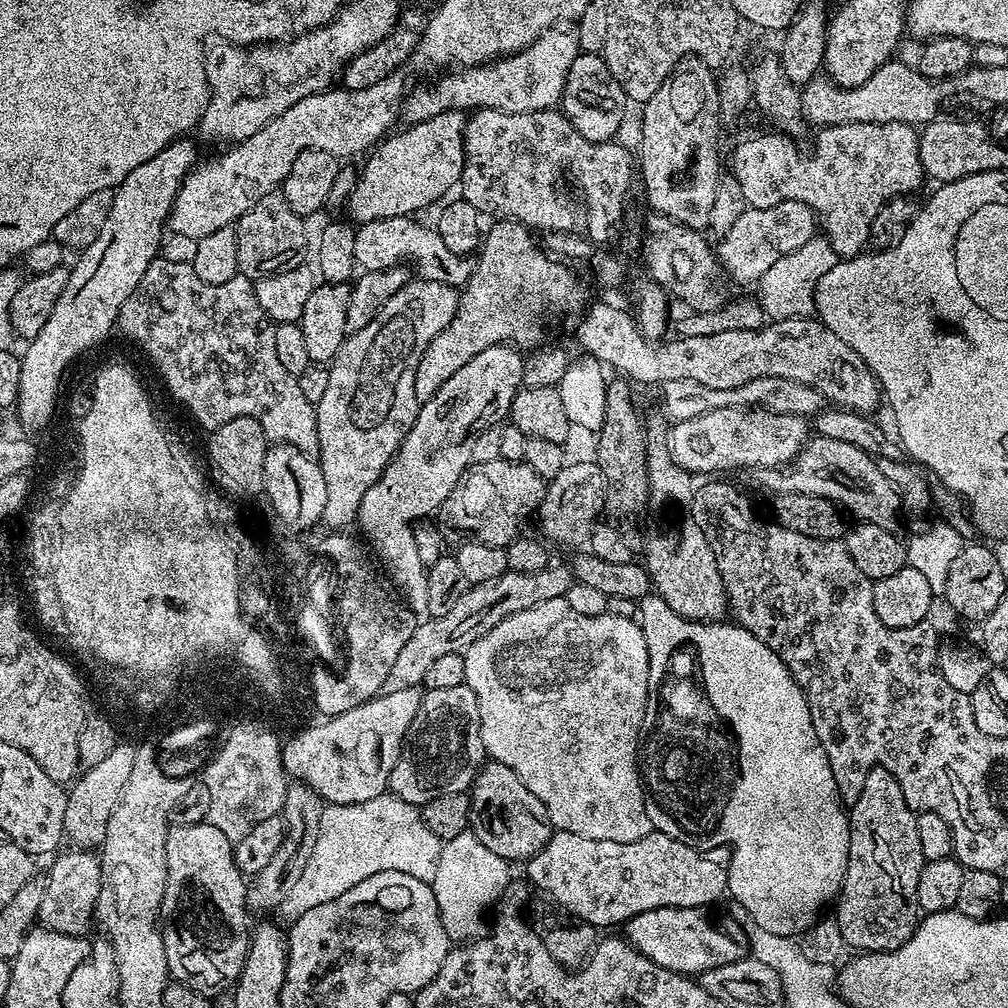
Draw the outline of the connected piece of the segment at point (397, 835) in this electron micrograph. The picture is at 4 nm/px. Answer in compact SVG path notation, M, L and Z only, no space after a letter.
M385 794L378 798L370 798L370 802L328 804L322 814L322 822L318 822L318 842L314 842L314 854L310 854L306 870L302 870L302 878L298 878L298 883L286 890L286 898L282 898L278 909L278 915L281 916L279 919L291 922L302 918L306 910L314 910L314 906L322 902L334 902L342 894L346 894L350 886L358 886L358 882L370 878L370 874L386 870L410 874L419 881L431 884L435 871L438 870L442 844L443 841L425 825L423 811L417 805L397 796Z

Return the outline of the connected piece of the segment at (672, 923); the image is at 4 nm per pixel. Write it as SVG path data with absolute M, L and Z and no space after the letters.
M655 908L642 914L634 914L626 922L626 939L650 962L671 972L699 974L714 970L714 966L726 966L726 962L738 962L749 955L748 932L736 920L728 916L715 916L708 908Z

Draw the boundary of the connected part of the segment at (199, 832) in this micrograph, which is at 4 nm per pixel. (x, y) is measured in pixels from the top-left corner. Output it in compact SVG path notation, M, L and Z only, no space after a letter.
M205 822L202 824L172 824L164 839L164 845L166 846L166 890L164 891L164 900L160 904L159 919L162 923L159 925L159 930L160 937L164 940L166 962L168 963L171 979L180 981L203 994L211 994L210 992L216 992L212 994L227 993L235 985L236 981L240 979L240 971L248 957L248 942L250 939L250 923L248 924L250 913L246 902L248 884L246 883L245 873L240 871L232 853L233 841L228 840L226 834L222 834L222 830L218 830L218 826Z

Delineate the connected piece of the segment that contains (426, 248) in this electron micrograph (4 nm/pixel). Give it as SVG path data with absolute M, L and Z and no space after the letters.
M395 216L394 218L378 218L374 222L366 222L356 228L354 234L354 258L357 269L366 272L381 272L407 263L417 268L419 279L434 280L443 284L462 286L472 277L473 261L468 256L454 254L442 242L435 227L419 224L419 219L412 216Z

